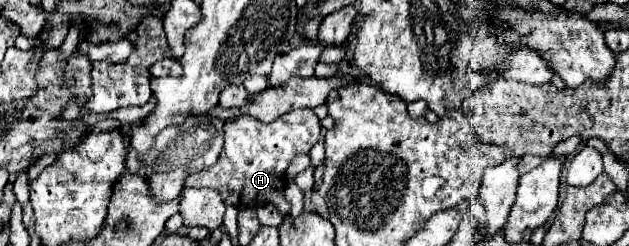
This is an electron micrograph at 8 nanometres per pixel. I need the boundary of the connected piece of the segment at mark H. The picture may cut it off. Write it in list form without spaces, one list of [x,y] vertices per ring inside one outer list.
[[[312,109],[288,111],[272,123],[260,123],[258,119],[252,119],[252,115],[238,115],[236,119],[228,121],[224,125],[224,149],[220,153],[220,159],[212,167],[208,167],[196,175],[188,175],[186,187],[212,187],[212,189],[220,191],[226,205],[234,205],[238,209],[248,207],[248,205],[258,207],[264,203],[274,203],[286,215],[290,209],[290,205],[284,201],[286,167],[294,155],[308,153],[312,149],[312,145],[318,141],[318,137],[320,137],[320,119],[316,117],[316,113]]]

